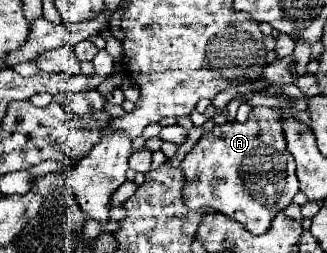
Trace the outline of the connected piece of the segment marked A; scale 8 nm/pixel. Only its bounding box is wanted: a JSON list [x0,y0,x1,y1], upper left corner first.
[181,107,299,235]

